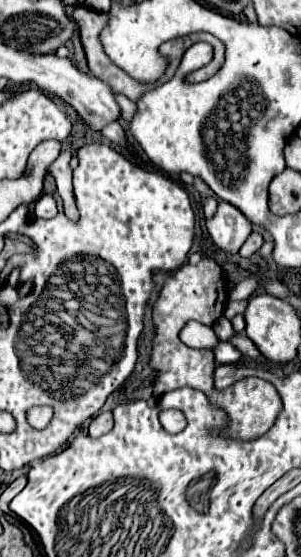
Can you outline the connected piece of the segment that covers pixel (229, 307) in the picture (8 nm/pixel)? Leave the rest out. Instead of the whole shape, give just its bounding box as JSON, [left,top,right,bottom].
[223,299,248,320]

